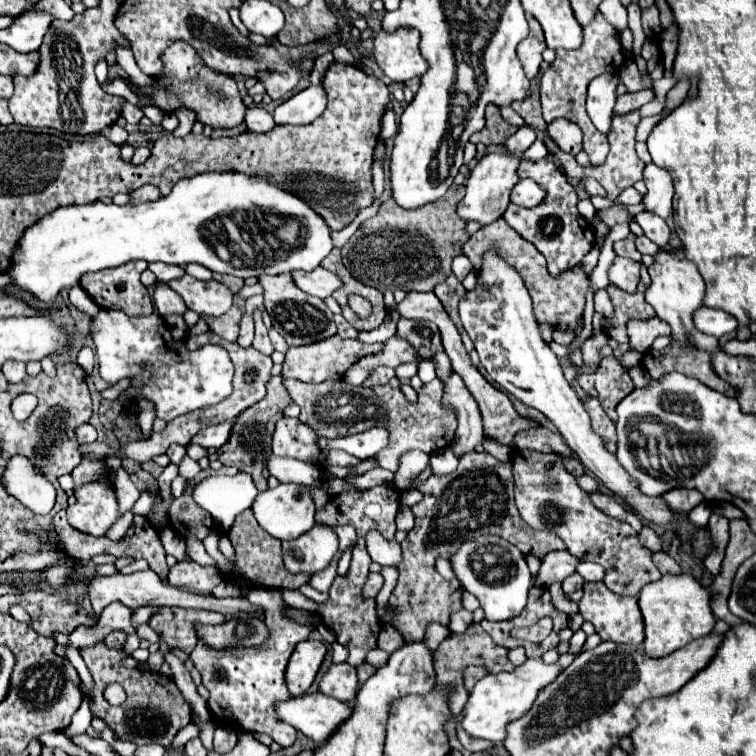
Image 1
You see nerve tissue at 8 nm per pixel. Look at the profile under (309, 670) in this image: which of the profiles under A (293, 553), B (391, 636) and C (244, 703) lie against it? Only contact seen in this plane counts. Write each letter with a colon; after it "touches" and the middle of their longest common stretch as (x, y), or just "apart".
A: apart
B: apart
C: touches (288, 663)

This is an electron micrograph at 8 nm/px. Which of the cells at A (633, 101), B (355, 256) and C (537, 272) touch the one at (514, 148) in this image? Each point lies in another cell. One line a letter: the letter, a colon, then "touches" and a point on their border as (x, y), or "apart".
A: apart
B: touches (458, 203)
C: touches (492, 222)

